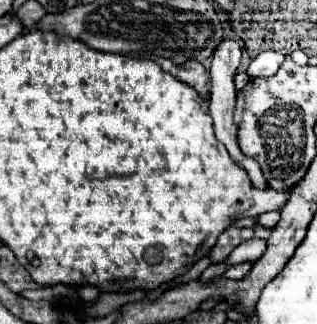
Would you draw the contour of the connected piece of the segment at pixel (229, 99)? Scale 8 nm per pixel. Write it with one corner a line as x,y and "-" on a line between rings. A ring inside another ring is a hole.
222,40
222,44
216,46
214,54
212,54
212,66
210,66
210,116
214,118
214,130
216,130
216,138
226,146
226,150
230,152
230,156
248,172
252,184
256,188
266,188
266,180
262,176
262,170
258,166
258,162
254,158
248,158
240,152
238,142
236,142
236,132
238,126
234,124
234,108
236,108
236,90
234,90
234,76
236,68
238,68
242,59
242,49
238,46
236,40

